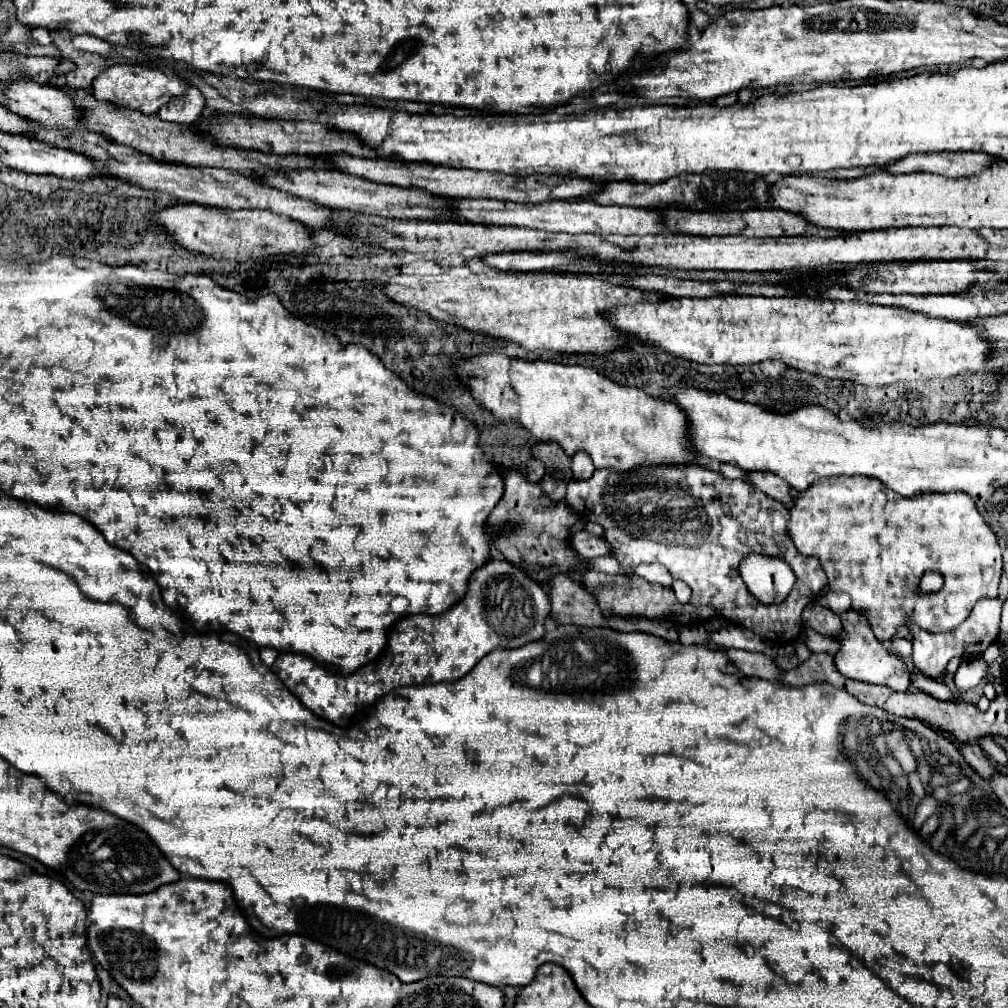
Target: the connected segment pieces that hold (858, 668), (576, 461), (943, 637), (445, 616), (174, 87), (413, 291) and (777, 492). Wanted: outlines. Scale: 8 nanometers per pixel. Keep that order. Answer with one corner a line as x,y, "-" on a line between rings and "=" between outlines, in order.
850,608
840,614
840,620
842,620
844,636
836,638
840,644
840,650
834,654
834,664
838,672
850,680
860,680
868,684
884,684
884,686
890,686
892,690
906,692
912,686
912,672
908,670
908,666
904,664
900,656
892,654
890,650
882,646
882,642
878,642
868,618
860,610
=
578,452
576,456
572,456
572,472
576,480
590,478
594,472
594,464
590,462
590,456
586,456
584,452
=
998,598
994,600
982,600
978,602
978,606
974,606
970,618
966,622
962,622
958,626
958,630
950,632
930,633
914,624
908,622
908,628
914,634
914,652
912,652
912,660
914,664
926,672
932,678
942,678
946,672
946,664
950,662
950,658
954,656
966,656
966,654
980,654
984,652
1000,634
1000,610
1002,610
1002,602
=
506,558
488,560
470,576
462,600
442,614
406,614
390,628
382,654
358,668
350,676
320,672
310,658
280,652
272,664
274,674
284,686
314,714
328,722
346,726
350,718
366,706
372,706
382,694
396,686
456,682
466,676
480,658
494,648
518,648
544,636
544,618
550,612
550,600
542,586
526,570
=
116,64
100,72
92,82
92,94
98,100
108,100
116,106
140,110
142,114
156,114
172,96
180,96
186,90
188,82
178,78
176,74
164,74
158,68
144,68
144,66
130,66
130,64
=
502,272
473,274
466,278
440,275
400,274
398,286
391,286
389,298
414,306
436,320
458,324
470,332
482,332
494,338
516,342
526,350
546,348
562,354
610,354
628,344
632,338
604,318
608,308
638,302
662,302
670,296
646,292
628,286
616,286
598,278
559,275
559,286
538,278
512,278
=
750,472
750,484
758,490
762,490
764,494
768,494
774,500
780,500
782,504
790,506
794,500
794,494
790,492
788,482
782,482
782,478
774,476
774,474
758,474
758,472

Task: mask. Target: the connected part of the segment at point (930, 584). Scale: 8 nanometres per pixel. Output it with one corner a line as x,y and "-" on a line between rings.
926,572
922,576
922,590
928,590
928,592
934,592
934,590
940,590
942,588
942,574
940,572

